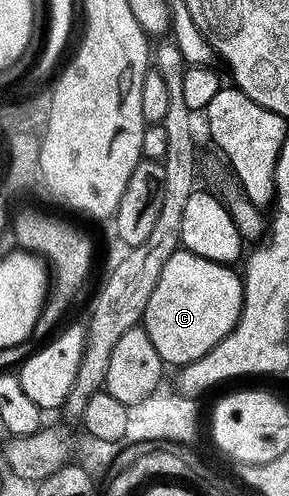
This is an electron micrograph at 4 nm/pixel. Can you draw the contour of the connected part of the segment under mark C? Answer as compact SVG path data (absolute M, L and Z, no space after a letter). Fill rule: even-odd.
M178 250L175 254L171 254L171 258L167 258L167 266L163 266L163 274L159 274L159 282L155 286L155 294L151 294L151 302L147 302L147 310L145 311L145 319L143 321L145 333L151 338L151 342L155 342L155 350L159 350L162 361L169 362L169 359L171 359L172 356L177 360L181 360L180 362L196 360L198 356L207 354L216 346L216 344L218 344L219 339L217 336L220 336L222 339L224 338L224 336L221 335L221 332L228 334L225 328L229 329L229 331L232 330L229 326L229 316L236 316L236 318L239 319L243 307L243 280L238 273L236 276L233 271L234 269L232 267L224 264L216 264L207 258L189 260L189 252L184 250ZM209 280L217 280L217 284L213 284L213 288L221 288L221 304L217 304L217 292L213 292L213 304L209 304Z

